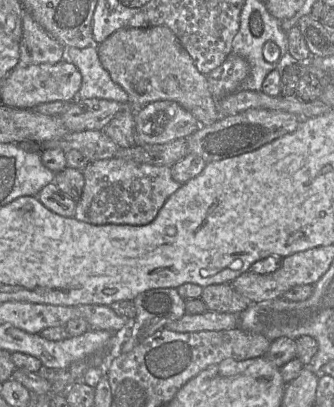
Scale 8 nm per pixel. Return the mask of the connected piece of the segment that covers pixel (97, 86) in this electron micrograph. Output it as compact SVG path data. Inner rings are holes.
M94 43L86 48L69 47L66 50L66 58L77 67L82 75L77 99L99 98L128 103L129 95L113 81L102 65L97 46Z

